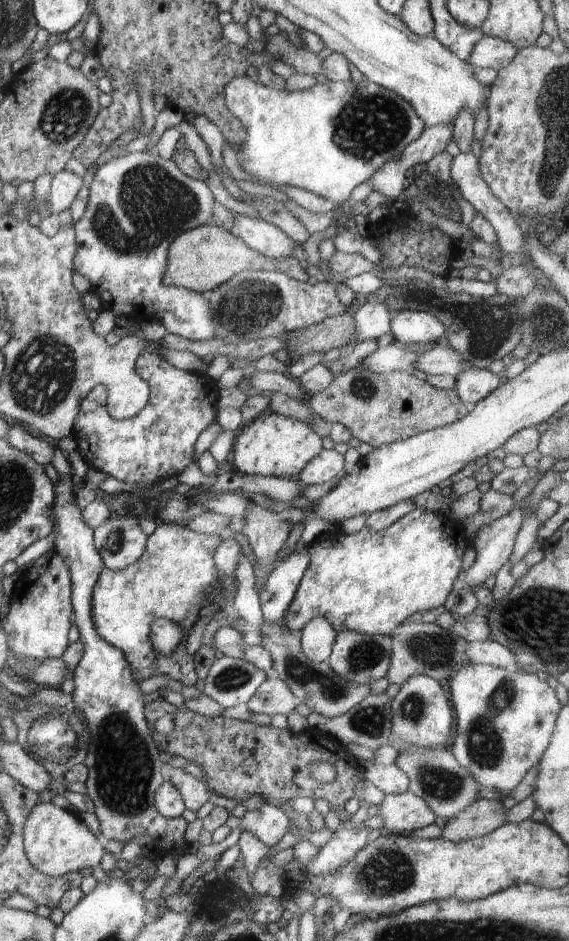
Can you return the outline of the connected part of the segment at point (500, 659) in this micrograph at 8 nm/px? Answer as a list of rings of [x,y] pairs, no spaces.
[[[492,639],[468,642],[466,654],[468,654],[470,663],[488,664],[512,671],[520,670],[520,664],[518,664],[514,652],[510,652],[508,648],[504,648]]]

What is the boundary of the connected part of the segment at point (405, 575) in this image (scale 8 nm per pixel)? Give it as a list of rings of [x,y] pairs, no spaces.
[[[417,507],[380,532],[363,527],[356,534],[344,534],[335,528],[306,548],[310,562],[283,622],[299,634],[312,618],[324,616],[337,633],[351,630],[365,635],[390,635],[398,624],[407,621],[406,618],[444,604],[462,572],[462,556],[467,547],[468,540],[458,538],[446,514]]]

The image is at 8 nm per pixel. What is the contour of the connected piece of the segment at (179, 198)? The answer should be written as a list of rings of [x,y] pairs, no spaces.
[[[133,151],[110,159],[95,173],[89,185],[86,210],[82,218],[74,222],[77,246],[74,270],[88,278],[90,291],[98,295],[103,308],[114,311],[116,317],[124,316],[136,323],[160,319],[168,333],[188,340],[216,338],[210,304],[204,295],[162,282],[172,241],[183,232],[214,222],[216,204],[207,183],[186,176],[172,159],[164,159],[152,151]]]

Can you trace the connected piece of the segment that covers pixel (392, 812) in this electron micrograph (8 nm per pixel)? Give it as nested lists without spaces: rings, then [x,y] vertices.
[[[409,790],[397,795],[385,794],[382,804],[378,805],[377,815],[384,820],[383,831],[391,834],[412,834],[418,828],[433,824],[437,817],[427,802]]]

